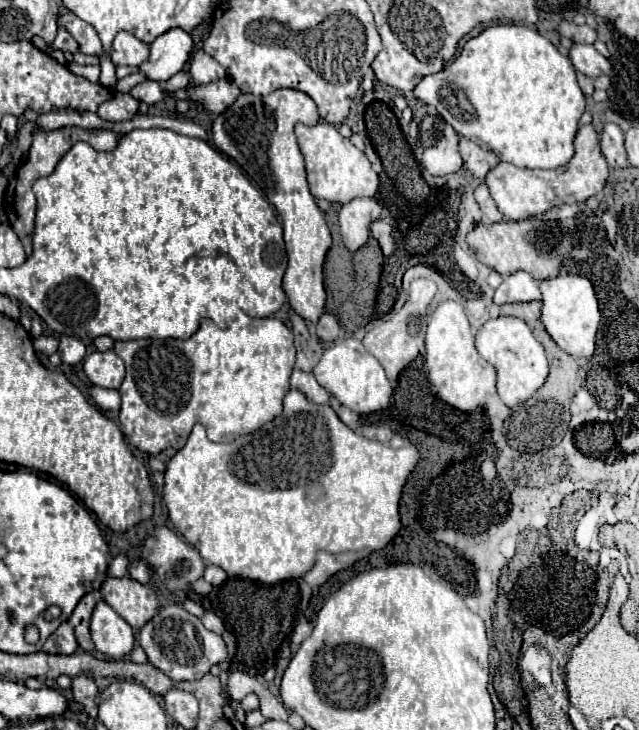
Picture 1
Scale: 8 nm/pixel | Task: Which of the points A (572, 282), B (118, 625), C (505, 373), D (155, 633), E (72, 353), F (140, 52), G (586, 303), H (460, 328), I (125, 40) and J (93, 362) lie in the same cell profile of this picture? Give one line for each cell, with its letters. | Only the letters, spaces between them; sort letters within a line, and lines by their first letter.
A G
B
C
D
E
F I
H
J

